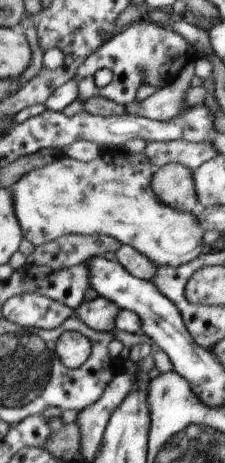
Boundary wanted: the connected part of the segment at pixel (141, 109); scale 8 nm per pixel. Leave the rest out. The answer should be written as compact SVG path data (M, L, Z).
M192 57L190 63L178 73L177 79L170 84L162 85L162 88L142 101L134 100L133 103L127 104L124 113L143 116L150 120L169 121L183 111L192 110L186 107L183 97L187 87L190 87L194 60L195 58Z

